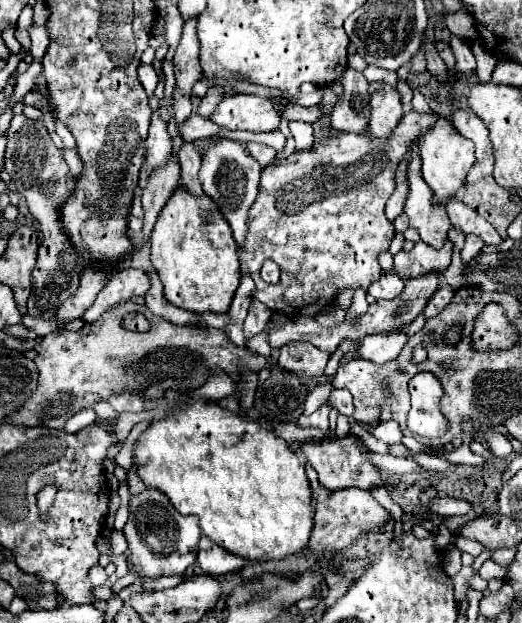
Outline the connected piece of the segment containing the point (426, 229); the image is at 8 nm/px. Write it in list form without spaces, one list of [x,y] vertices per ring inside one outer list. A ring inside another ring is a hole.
[[[415,140],[409,146],[409,168],[407,168],[407,182],[409,194],[405,200],[405,214],[409,216],[411,226],[419,230],[419,236],[429,246],[443,246],[447,238],[447,230],[451,226],[445,204],[433,202],[433,190],[421,176],[421,158],[419,158],[419,142]]]

